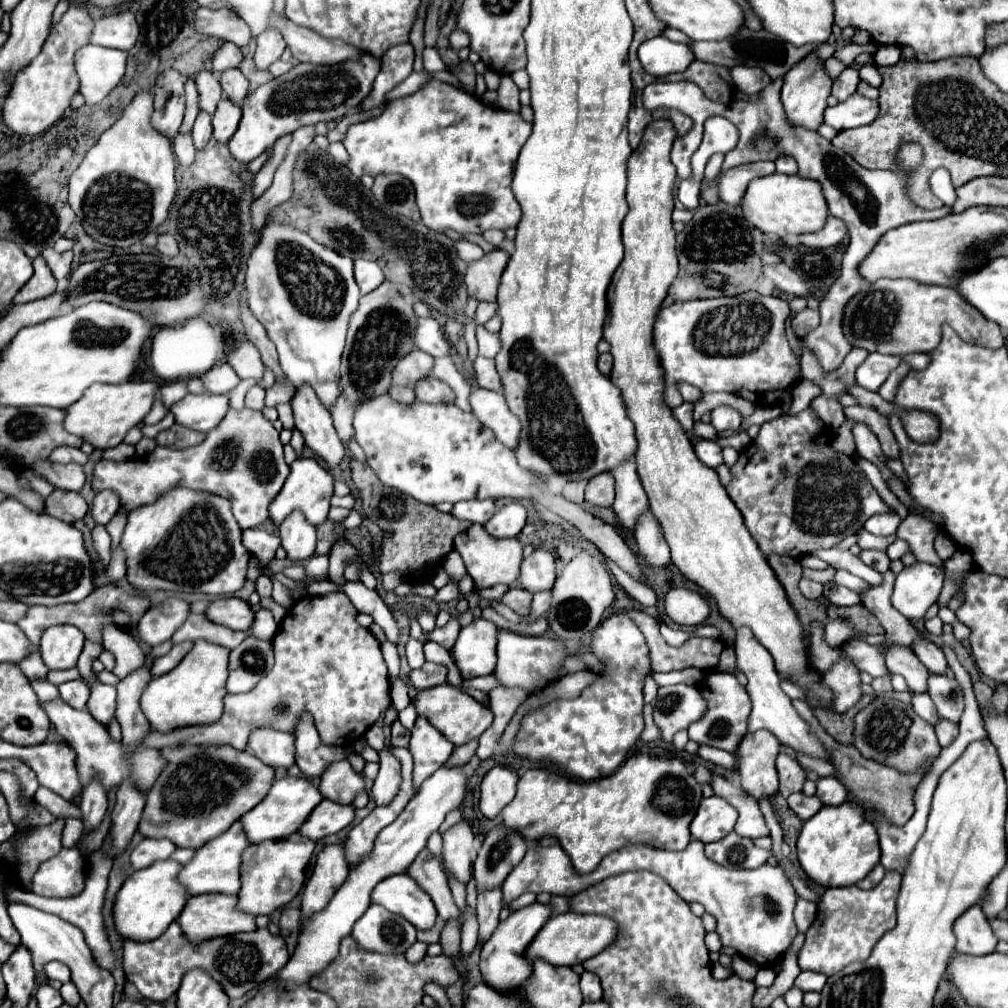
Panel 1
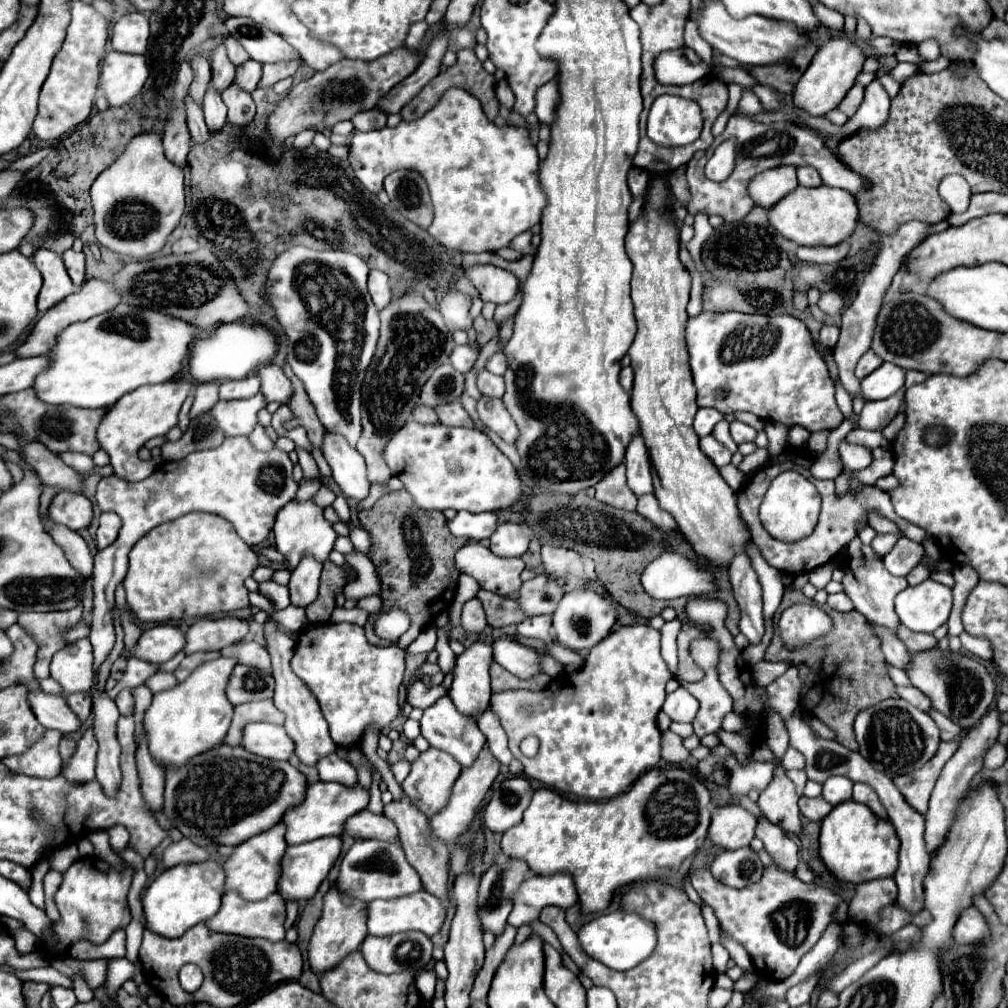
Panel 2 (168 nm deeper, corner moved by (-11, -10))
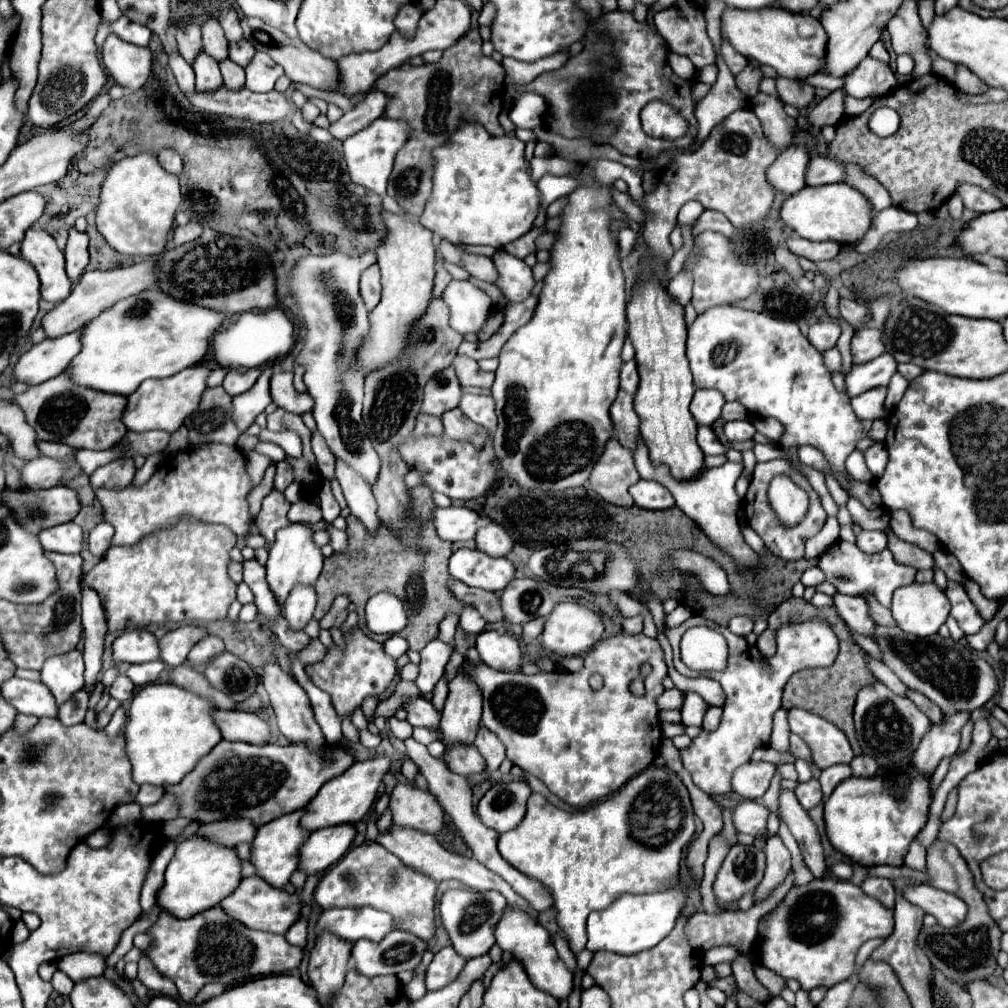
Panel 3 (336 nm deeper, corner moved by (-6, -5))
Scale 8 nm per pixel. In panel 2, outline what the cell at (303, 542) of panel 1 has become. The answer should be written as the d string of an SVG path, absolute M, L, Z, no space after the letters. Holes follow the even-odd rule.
M305 555L299 563L299 567L291 573L289 581L289 595L291 595L291 605L295 607L307 607L315 601L319 595L319 575L321 575L321 563L317 563L311 555Z

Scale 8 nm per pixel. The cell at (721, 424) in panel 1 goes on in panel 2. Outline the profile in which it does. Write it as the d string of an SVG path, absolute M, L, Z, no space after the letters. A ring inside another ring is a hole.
M733 421L731 423L731 437L735 443L745 443L745 441L753 441L757 435L757 431L753 427L749 427L747 423L741 421Z

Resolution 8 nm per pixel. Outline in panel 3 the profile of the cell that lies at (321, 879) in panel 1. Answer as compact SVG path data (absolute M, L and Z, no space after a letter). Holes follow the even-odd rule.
M322 932L316 936L308 958L308 978L318 992L320 1004L326 1006L330 996L342 988L350 952L352 942L346 942L332 932Z

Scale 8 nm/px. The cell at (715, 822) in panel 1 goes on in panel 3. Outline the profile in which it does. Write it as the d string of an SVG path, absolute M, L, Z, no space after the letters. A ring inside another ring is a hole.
M744 800L732 810L732 822L736 832L740 834L756 834L758 830L766 828L768 810L756 800Z

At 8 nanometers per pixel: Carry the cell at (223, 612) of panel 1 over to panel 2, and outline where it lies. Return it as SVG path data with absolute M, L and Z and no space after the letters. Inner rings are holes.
M235 617L199 619L185 631L183 653L191 655L197 651L219 651L231 643L241 641L247 635L247 631L247 621Z

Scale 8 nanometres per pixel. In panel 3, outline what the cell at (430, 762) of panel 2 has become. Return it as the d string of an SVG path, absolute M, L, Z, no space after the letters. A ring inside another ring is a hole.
M398 782L390 796L390 810L394 824L412 826L422 832L436 834L442 828L444 810L436 796L418 788L414 782Z

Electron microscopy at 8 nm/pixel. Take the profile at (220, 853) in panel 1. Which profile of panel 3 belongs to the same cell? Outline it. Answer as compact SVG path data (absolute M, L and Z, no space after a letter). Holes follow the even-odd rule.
M302 810L284 814L282 818L276 818L266 826L260 826L256 838L250 844L250 862L256 868L256 876L260 876L272 888L284 888L298 866L298 848L300 844L304 844L308 836L308 832L302 832L302 828L298 828L298 816L302 816Z

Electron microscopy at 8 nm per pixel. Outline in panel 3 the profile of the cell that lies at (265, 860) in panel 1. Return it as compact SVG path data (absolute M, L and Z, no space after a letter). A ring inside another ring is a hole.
M348 824L310 832L308 840L300 846L298 870L306 872L308 876L314 876L330 868L348 852L354 840L354 834L356 834L354 826L348 826Z

